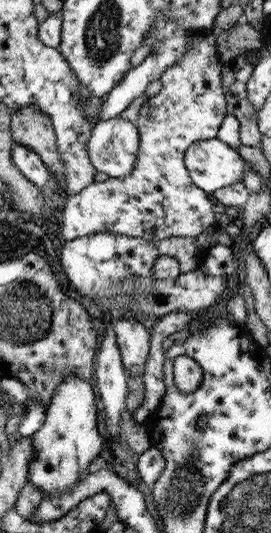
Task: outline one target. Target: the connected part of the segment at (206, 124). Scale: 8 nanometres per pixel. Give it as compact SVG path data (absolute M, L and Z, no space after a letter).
M204 29L195 35L193 45L160 78L162 89L158 94L147 97L142 104L137 128L140 136L140 147L133 170L124 177L108 178L104 182L94 182L82 191L65 199L61 211L61 237L72 240L98 231L110 231L116 234L134 235L151 241L156 245L167 237L197 237L215 222L219 216L212 210L212 202L203 188L199 188L186 164L186 151L200 140L217 138L218 130L227 115L226 98L222 89L221 71L227 68L219 61L216 51L216 31Z

